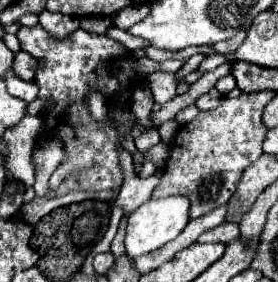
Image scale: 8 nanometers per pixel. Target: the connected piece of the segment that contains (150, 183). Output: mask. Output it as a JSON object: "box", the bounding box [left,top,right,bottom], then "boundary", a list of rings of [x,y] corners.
{"box":[115,150,163,213],"boundary":[[[122,150],[119,159],[124,179],[115,205],[123,207],[125,213],[133,213],[151,197],[151,191],[159,183],[163,171],[157,169],[151,177],[141,179],[134,171],[132,155],[128,151]]]}

